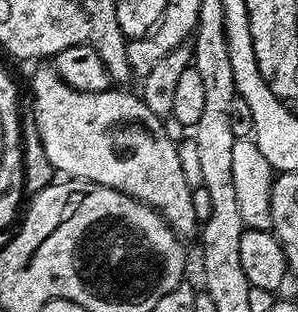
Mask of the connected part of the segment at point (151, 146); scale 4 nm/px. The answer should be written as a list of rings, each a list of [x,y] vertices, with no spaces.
[[[52,65],[40,67],[33,73],[30,94],[33,97],[41,145],[45,147],[46,155],[61,176],[85,179],[87,183],[101,183],[110,189],[118,189],[142,201],[147,207],[155,207],[177,235],[187,237],[197,234],[198,220],[192,200],[193,184],[188,183],[184,163],[176,152],[177,140],[168,136],[164,128],[164,119],[155,116],[139,94],[131,95],[128,91],[115,89],[98,93],[79,91],[66,85],[66,81],[62,81],[62,77]]]

